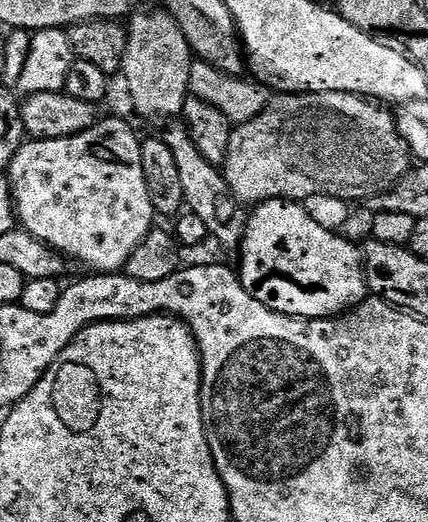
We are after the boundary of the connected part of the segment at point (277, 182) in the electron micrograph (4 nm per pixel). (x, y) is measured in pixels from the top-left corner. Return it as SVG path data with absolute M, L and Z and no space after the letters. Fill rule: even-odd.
M286 92L274 95L258 116L234 127L223 165L225 181L246 206L256 206L264 200L303 202L312 196L366 202L375 195L382 195L400 183L411 169L409 143L397 129L394 113L387 109L372 99L350 92Z

